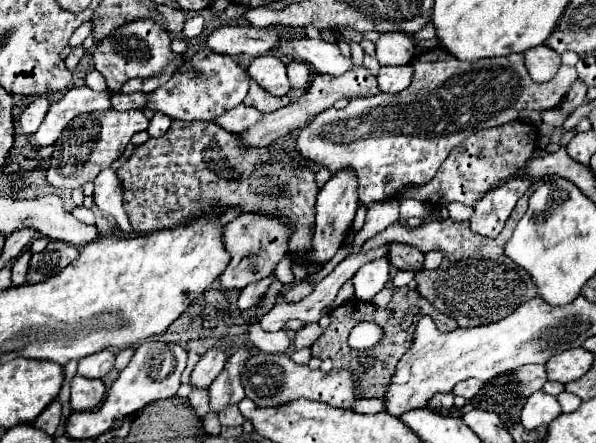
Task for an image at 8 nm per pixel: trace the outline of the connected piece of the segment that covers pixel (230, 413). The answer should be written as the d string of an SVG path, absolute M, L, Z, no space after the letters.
M233 405L233 407L225 409L225 411L221 411L219 421L221 421L223 427L241 427L245 419L243 419L243 415L237 411L237 405Z

